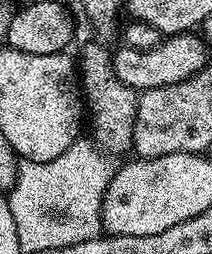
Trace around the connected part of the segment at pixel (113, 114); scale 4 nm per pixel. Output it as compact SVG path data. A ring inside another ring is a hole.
M88 45L78 56L78 80L86 106L87 116L92 117L91 140L99 145L105 153L129 152L134 139L134 119L136 118L137 90L126 87L114 75L112 53L104 45Z

